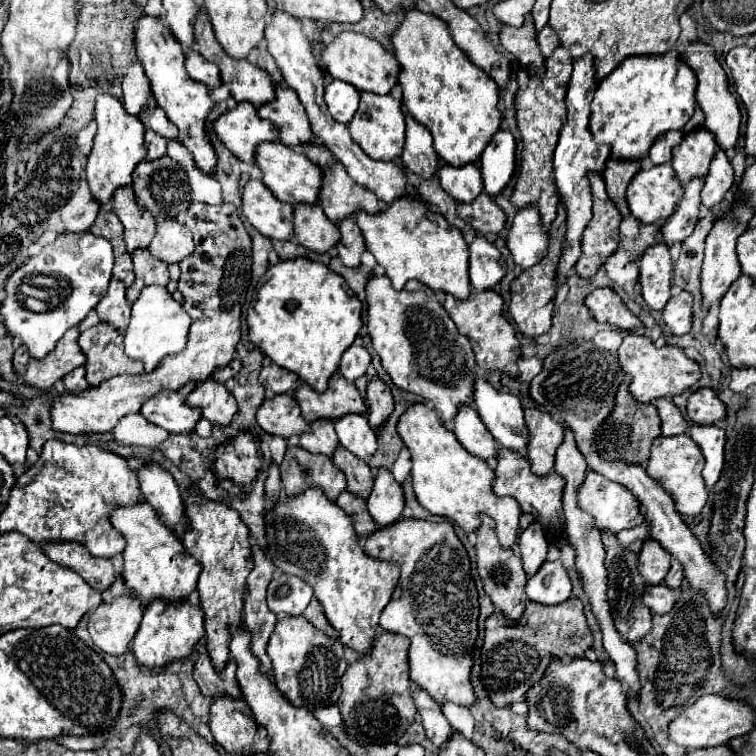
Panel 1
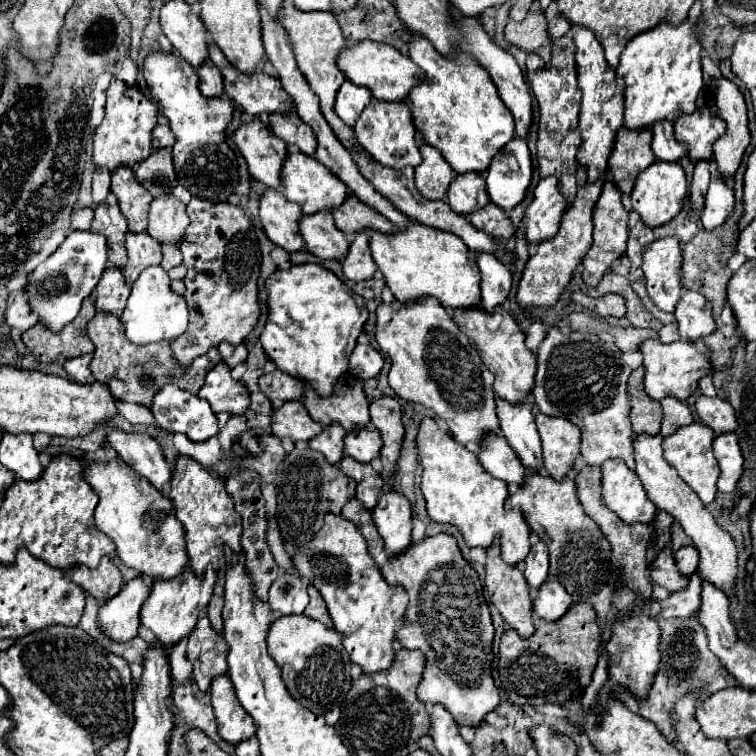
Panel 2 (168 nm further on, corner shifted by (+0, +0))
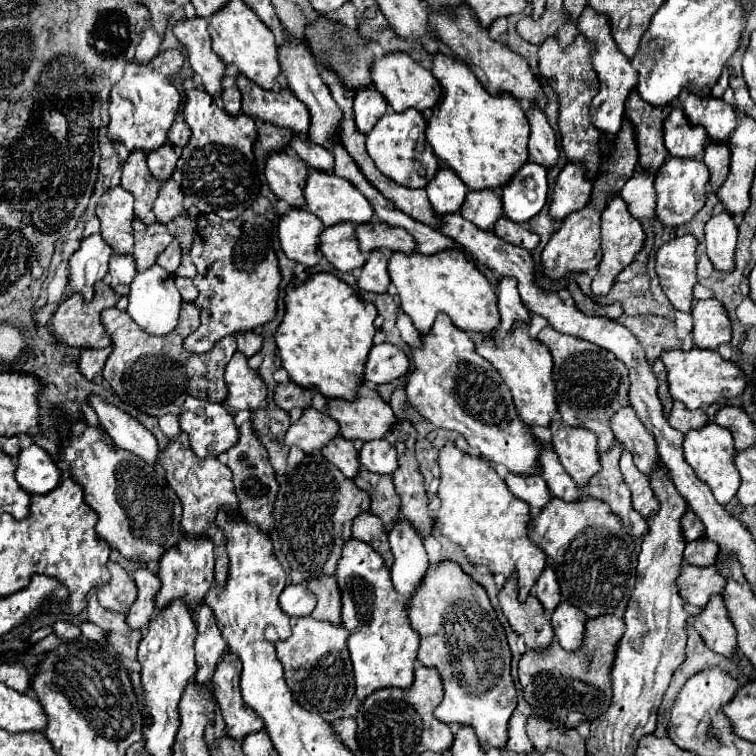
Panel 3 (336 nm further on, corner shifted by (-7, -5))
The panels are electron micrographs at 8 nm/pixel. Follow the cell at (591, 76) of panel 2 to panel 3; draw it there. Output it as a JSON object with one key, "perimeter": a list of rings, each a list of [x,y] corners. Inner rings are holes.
{"perimeter":[[[585,7],[581,17],[577,19],[577,27],[591,41],[593,67],[595,67],[599,83],[601,83],[599,93],[593,97],[593,103],[591,103],[591,123],[601,133],[605,133],[607,139],[613,139],[615,133],[621,129],[625,101],[627,101],[631,89],[637,87],[637,71],[631,67],[631,59],[619,51],[619,47],[617,47],[617,43],[615,43],[615,39],[611,35],[611,27],[609,27],[607,15],[597,13],[591,7]]]}

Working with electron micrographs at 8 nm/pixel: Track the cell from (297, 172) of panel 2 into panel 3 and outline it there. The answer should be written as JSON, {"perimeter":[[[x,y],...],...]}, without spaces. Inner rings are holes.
{"perimeter":[[[311,171],[307,177],[307,185],[305,185],[305,209],[313,215],[317,215],[327,227],[343,223],[343,221],[351,221],[351,223],[371,223],[375,219],[375,213],[369,205],[369,201],[365,199],[365,195],[361,191],[357,191],[347,179],[335,175],[335,173],[323,173],[323,171]]]}

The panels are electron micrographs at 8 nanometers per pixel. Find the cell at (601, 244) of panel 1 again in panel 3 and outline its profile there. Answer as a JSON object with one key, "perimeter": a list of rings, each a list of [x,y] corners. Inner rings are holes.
{"perimeter":[[[615,195],[607,209],[603,211],[603,217],[601,217],[601,251],[603,251],[603,259],[597,267],[597,275],[593,277],[593,283],[591,283],[591,291],[595,297],[603,297],[609,293],[611,285],[615,283],[615,277],[635,261],[637,253],[643,249],[645,245],[645,231],[641,227],[641,223],[627,211],[627,205],[625,201]]]}

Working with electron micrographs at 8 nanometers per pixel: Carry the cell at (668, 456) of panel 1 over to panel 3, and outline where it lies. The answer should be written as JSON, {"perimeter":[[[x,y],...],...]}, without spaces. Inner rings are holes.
{"perimeter":[[[707,423],[707,427],[701,427],[697,431],[689,431],[685,435],[683,441],[683,451],[685,451],[685,459],[687,463],[695,469],[695,473],[699,475],[699,479],[703,483],[707,483],[717,499],[719,505],[727,505],[737,489],[739,489],[739,471],[735,467],[735,447],[733,447],[733,435],[731,431],[723,429],[717,423]]]}

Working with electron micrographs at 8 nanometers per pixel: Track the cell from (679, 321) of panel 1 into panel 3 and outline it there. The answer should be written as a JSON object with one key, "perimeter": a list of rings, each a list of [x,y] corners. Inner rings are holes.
{"perimeter":[[[705,299],[705,301],[697,301],[693,305],[693,341],[695,347],[699,349],[717,349],[721,343],[729,343],[731,341],[731,319],[727,317],[727,311],[723,307],[723,303],[719,303],[717,299]]]}

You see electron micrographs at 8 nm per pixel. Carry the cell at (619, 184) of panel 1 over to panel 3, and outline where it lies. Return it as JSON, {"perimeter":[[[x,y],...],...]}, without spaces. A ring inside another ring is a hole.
{"perimeter":[[[631,91],[627,99],[625,117],[629,117],[637,129],[639,165],[649,171],[657,171],[667,159],[667,149],[663,147],[663,119],[671,113],[671,109],[673,105],[651,107],[651,103],[643,103],[637,91]]]}

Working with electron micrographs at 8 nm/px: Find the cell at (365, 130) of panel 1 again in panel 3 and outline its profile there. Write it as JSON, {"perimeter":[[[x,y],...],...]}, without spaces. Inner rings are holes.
{"perimeter":[[[407,109],[403,113],[387,113],[367,133],[369,157],[375,161],[377,169],[383,175],[387,175],[395,183],[401,183],[401,187],[421,189],[435,177],[435,171],[439,169],[439,159],[425,139],[425,127],[425,117],[415,109]]]}

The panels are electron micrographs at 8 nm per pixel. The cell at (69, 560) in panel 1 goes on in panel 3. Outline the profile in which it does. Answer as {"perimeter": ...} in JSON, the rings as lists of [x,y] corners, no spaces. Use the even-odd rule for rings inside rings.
{"perimeter":[[[109,561],[107,563],[109,571],[111,571],[111,581],[103,587],[97,589],[97,597],[101,607],[111,609],[111,611],[123,611],[127,613],[129,607],[135,603],[137,599],[137,587],[133,577],[119,565]]]}

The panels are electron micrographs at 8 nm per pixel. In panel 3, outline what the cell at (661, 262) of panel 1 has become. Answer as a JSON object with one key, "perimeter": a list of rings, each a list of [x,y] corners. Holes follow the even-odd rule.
{"perimeter":[[[683,235],[683,237],[675,237],[667,243],[663,243],[657,251],[657,263],[655,263],[655,271],[661,279],[661,287],[663,293],[667,295],[667,299],[671,301],[671,305],[679,311],[691,311],[693,307],[693,285],[697,283],[697,239],[693,235]]]}

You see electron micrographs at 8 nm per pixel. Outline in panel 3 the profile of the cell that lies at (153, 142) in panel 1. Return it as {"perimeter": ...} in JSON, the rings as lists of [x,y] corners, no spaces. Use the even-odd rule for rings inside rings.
{"perimeter":[[[177,119],[173,125],[171,125],[171,131],[169,131],[169,143],[173,143],[177,149],[185,147],[187,145],[187,139],[189,139],[189,131],[187,131],[187,123],[183,123],[183,119]]]}

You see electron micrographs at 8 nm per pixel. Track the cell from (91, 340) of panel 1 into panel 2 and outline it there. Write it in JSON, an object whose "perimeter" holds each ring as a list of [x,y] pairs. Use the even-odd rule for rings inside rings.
{"perimeter":[[[96,312],[96,316],[88,322],[88,336],[90,336],[92,344],[96,346],[94,358],[90,362],[90,370],[96,378],[96,382],[108,384],[110,392],[118,400],[138,402],[144,406],[150,406],[152,396],[164,384],[178,384],[178,388],[188,390],[190,394],[198,394],[198,390],[204,384],[204,376],[220,362],[218,350],[212,348],[212,350],[208,350],[208,354],[196,358],[196,362],[192,362],[192,366],[180,368],[172,360],[172,350],[170,350],[168,342],[136,346],[126,340],[120,318],[114,314],[106,314],[106,312]]]}

